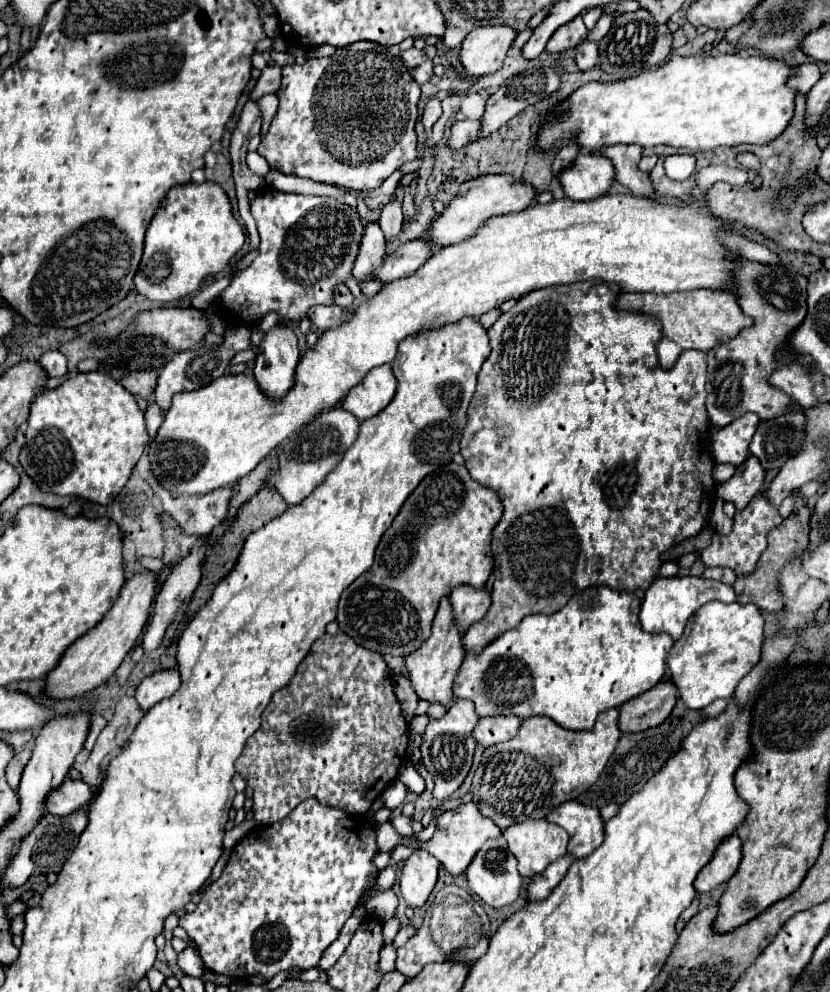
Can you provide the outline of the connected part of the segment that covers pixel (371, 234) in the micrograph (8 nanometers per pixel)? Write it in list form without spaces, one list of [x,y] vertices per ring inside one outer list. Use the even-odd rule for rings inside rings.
[[[379,221],[367,223],[363,227],[363,237],[359,241],[359,253],[353,263],[353,275],[357,281],[371,279],[371,267],[379,267],[379,259],[385,255],[385,235],[379,227]]]

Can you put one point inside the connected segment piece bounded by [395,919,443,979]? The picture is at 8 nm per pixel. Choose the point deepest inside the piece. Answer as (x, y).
(417, 952)

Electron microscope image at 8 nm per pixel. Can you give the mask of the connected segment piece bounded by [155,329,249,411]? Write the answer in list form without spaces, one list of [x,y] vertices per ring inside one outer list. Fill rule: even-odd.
[[[239,329],[239,333],[237,333],[237,331],[229,333],[227,339],[225,339],[225,343],[223,343],[221,347],[217,347],[217,349],[215,349],[215,347],[209,347],[209,345],[199,345],[199,347],[193,347],[193,349],[189,349],[189,351],[177,353],[177,355],[163,367],[163,371],[161,371],[159,379],[157,379],[155,403],[159,405],[159,409],[161,409],[161,411],[167,411],[167,409],[169,409],[169,403],[171,403],[171,397],[173,397],[175,393],[201,389],[201,387],[205,387],[207,383],[215,381],[217,377],[227,375],[227,373],[229,373],[229,361],[231,361],[231,357],[233,357],[237,351],[245,349],[245,347],[243,347],[243,345],[245,345],[245,343],[243,343],[243,341],[245,341],[245,339],[243,339],[245,335],[249,335],[249,331]]]

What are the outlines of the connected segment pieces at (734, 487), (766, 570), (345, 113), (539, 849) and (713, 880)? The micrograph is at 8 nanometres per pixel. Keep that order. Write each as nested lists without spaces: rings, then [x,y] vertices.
[[[751,455],[735,469],[735,475],[731,479],[719,485],[717,495],[725,501],[731,501],[737,509],[743,509],[753,499],[753,495],[763,489],[763,477],[765,471],[761,463]]]
[[[803,505],[803,507],[799,507],[797,511],[793,511],[779,527],[775,527],[775,529],[769,531],[769,535],[767,535],[769,545],[767,545],[767,549],[761,553],[757,569],[755,569],[753,573],[749,573],[749,575],[737,577],[737,581],[735,581],[735,585],[733,585],[733,587],[735,587],[735,593],[737,593],[737,601],[739,601],[741,605],[743,605],[743,603],[745,603],[745,605],[747,605],[747,603],[753,603],[753,605],[757,605],[761,611],[769,611],[769,613],[777,613],[777,611],[783,609],[783,599],[781,599],[779,589],[777,589],[777,575],[779,575],[779,571],[787,565],[787,561],[793,557],[793,553],[795,553],[795,551],[801,551],[801,549],[809,543],[809,531],[811,531],[809,519],[811,519],[811,513],[813,513],[813,509],[811,509],[809,505]]]
[[[359,41],[337,49],[331,57],[307,59],[303,65],[285,65],[277,91],[279,107],[269,131],[261,135],[257,153],[267,159],[271,171],[353,191],[377,189],[403,163],[417,157],[417,135],[413,127],[419,117],[419,95],[421,89],[411,77],[411,71],[403,69],[401,59],[391,55],[385,45],[371,41]]]
[[[547,821],[517,823],[503,831],[511,853],[519,861],[521,877],[535,877],[549,863],[565,855],[569,835],[559,825]]]
[[[731,835],[727,841],[719,845],[719,849],[713,855],[713,861],[699,871],[695,879],[695,889],[699,893],[705,893],[719,887],[721,883],[727,883],[735,875],[739,863],[741,863],[741,839],[737,835]]]

